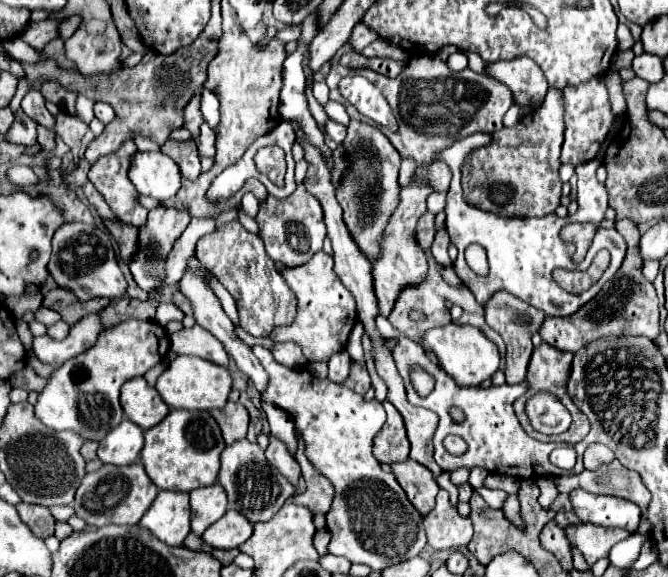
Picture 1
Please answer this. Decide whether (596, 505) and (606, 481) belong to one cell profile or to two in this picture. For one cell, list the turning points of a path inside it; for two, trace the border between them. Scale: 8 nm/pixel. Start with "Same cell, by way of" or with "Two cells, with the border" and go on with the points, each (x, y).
Two cells, with the border (569, 495), (575, 488), (584, 488), (593, 494), (624, 498), (639, 506), (641, 515), (644, 518)

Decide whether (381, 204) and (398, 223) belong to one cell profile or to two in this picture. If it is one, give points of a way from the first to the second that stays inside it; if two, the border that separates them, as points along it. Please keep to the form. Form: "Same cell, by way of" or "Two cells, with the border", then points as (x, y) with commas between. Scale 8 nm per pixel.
Two cells, with the border (372, 261), (378, 258), (378, 253), (381, 252), (380, 241), (387, 222), (397, 207), (400, 187)

